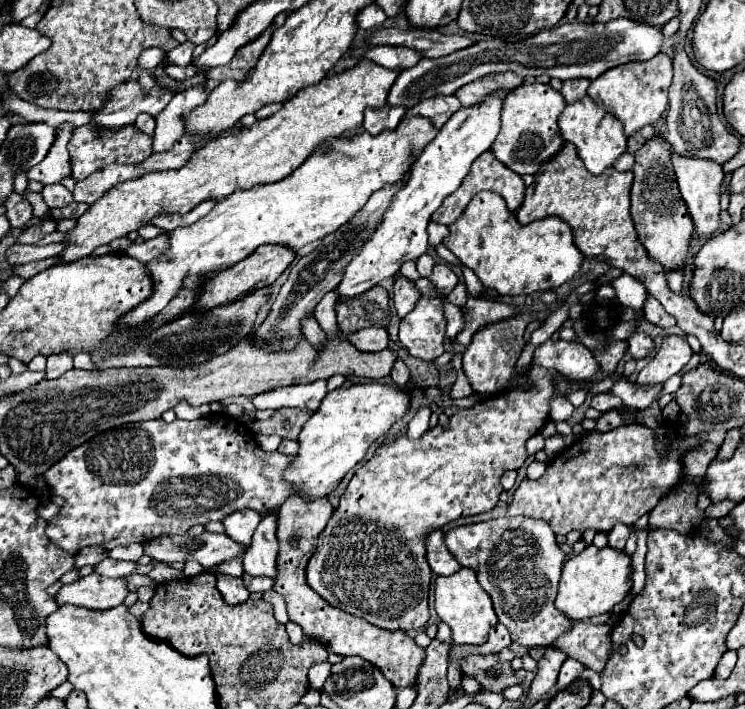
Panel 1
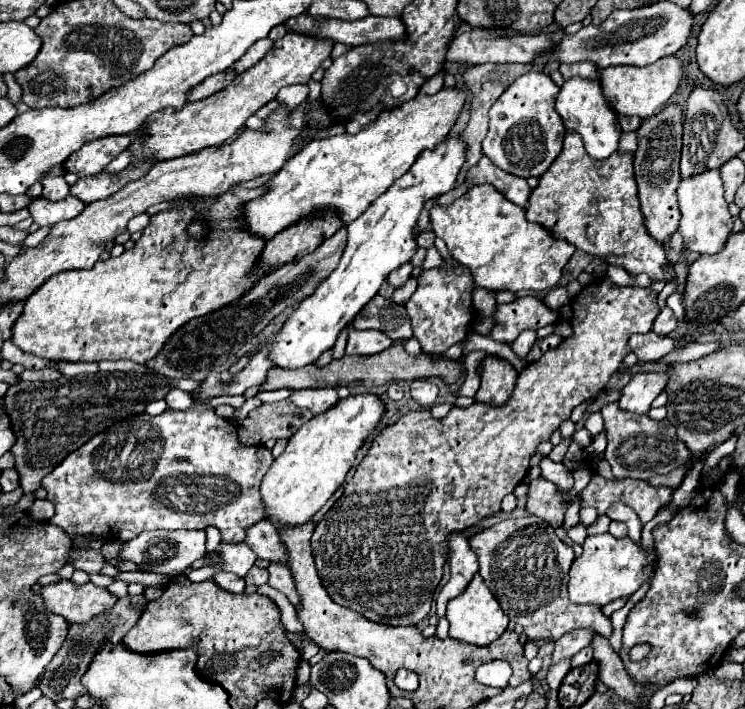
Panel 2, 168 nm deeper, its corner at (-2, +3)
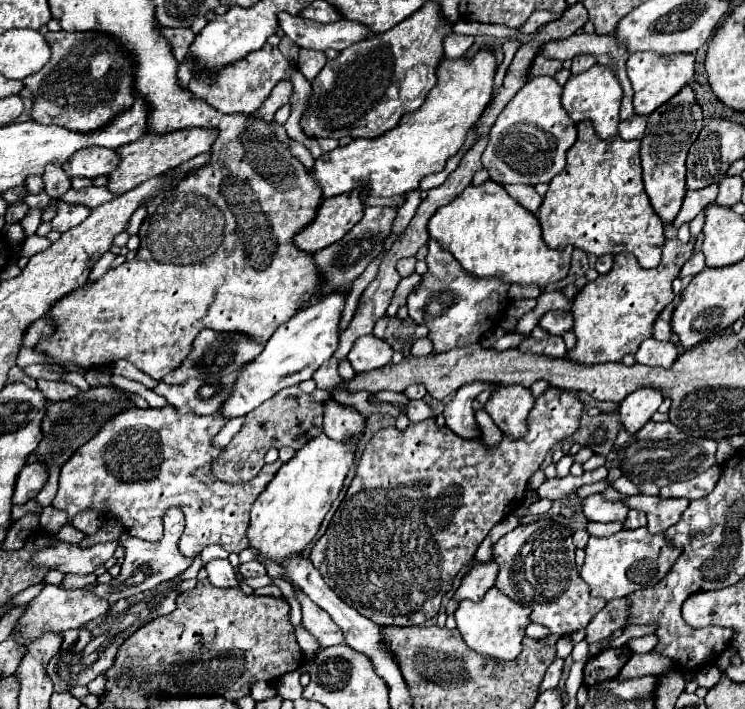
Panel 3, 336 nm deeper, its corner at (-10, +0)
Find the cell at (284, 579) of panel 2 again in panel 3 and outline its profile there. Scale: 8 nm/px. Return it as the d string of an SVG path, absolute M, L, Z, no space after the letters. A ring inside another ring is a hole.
M294 589L294 597L302 605L302 625L306 631L310 631L314 635L318 645L330 647L330 645L344 643L344 635L342 635L340 627L330 619L330 615L324 609L320 609L314 601L306 599L302 589Z

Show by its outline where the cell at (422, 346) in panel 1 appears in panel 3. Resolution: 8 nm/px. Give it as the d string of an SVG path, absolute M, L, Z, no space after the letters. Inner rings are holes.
M434 239L428 241L428 255L426 255L428 271L422 275L422 283L410 293L408 297L408 315L418 323L428 327L428 337L434 343L434 353L450 351L456 347L466 347L478 343L478 339L492 329L494 319L495 326L506 312L506 293L508 285L504 285L500 279L480 279L476 275L470 275L462 265L450 255L450 251L442 249ZM498 291L498 301L496 301ZM430 305L440 305L438 311L430 311ZM434 313L434 315L432 315ZM499 313L497 321L496 315Z

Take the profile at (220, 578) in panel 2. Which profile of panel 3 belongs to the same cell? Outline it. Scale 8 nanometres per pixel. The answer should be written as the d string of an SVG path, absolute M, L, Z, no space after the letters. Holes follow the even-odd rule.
M214 559L206 565L208 579L214 587L240 587L240 581L236 579L236 571L230 565L228 559Z

